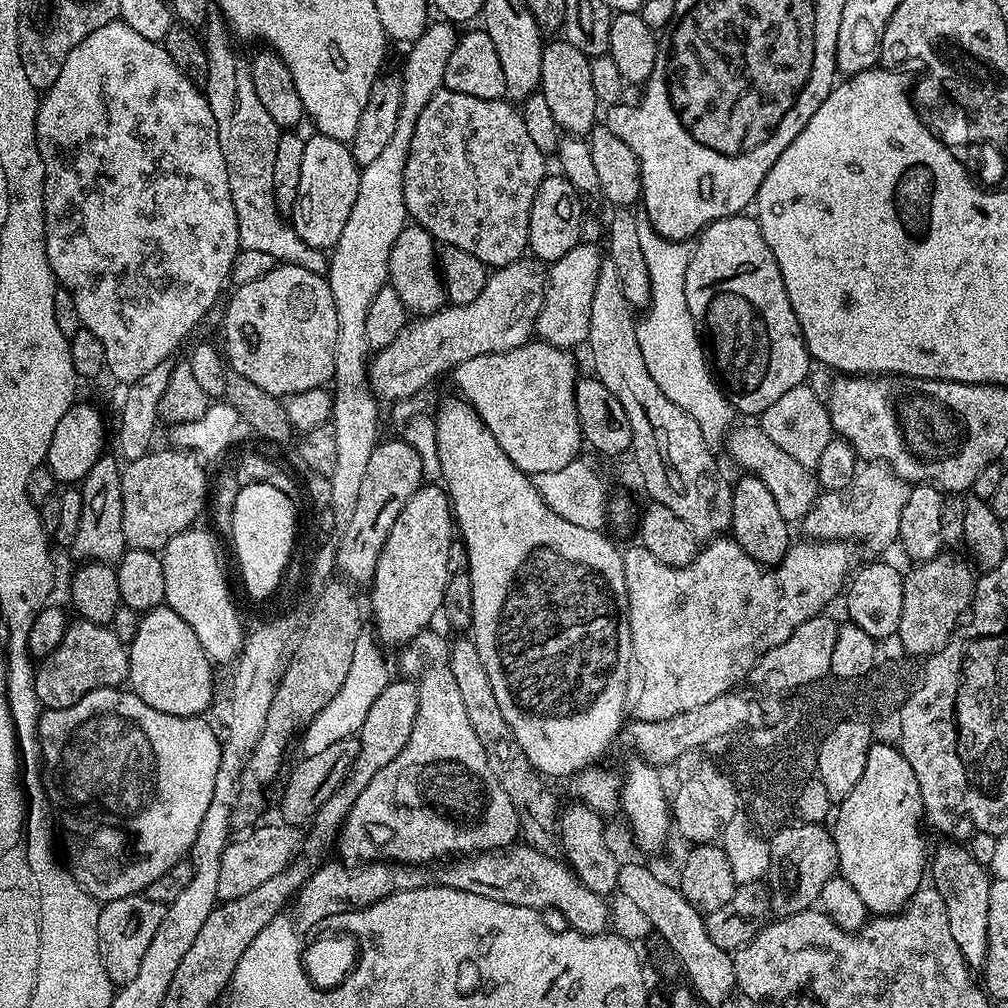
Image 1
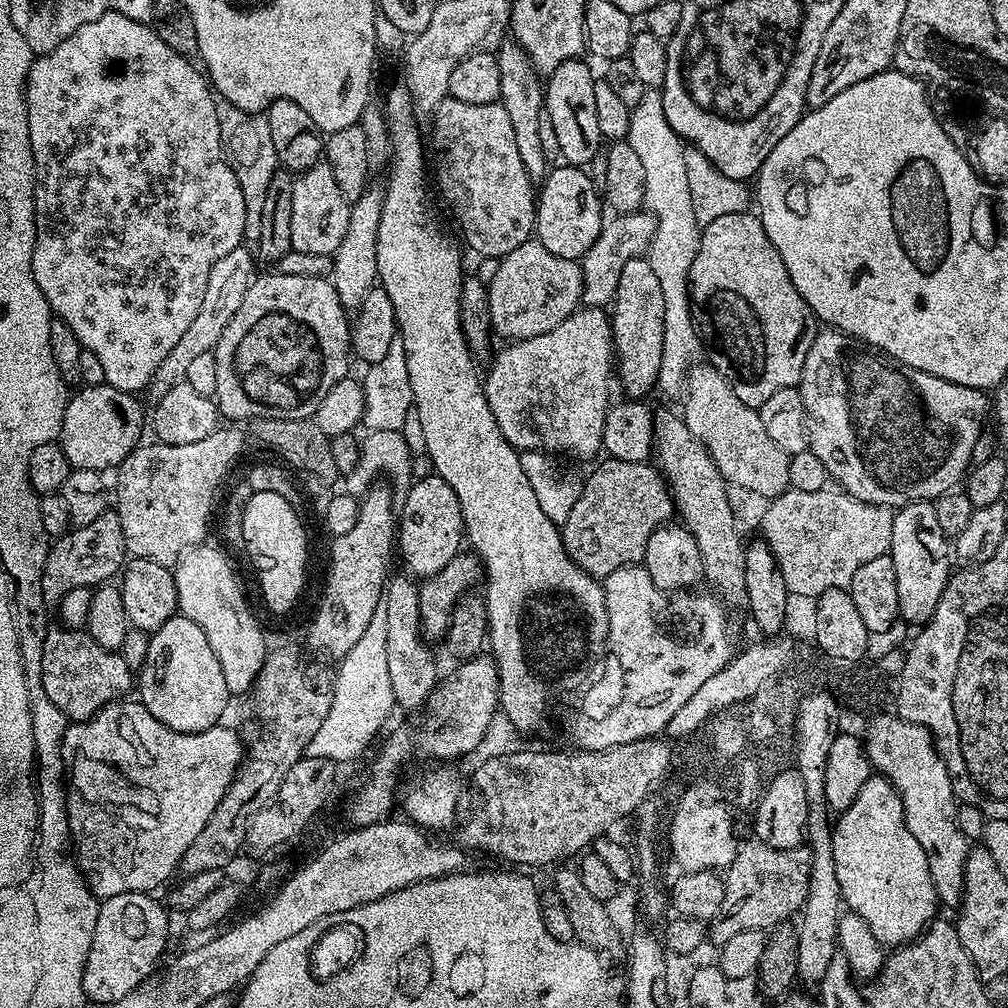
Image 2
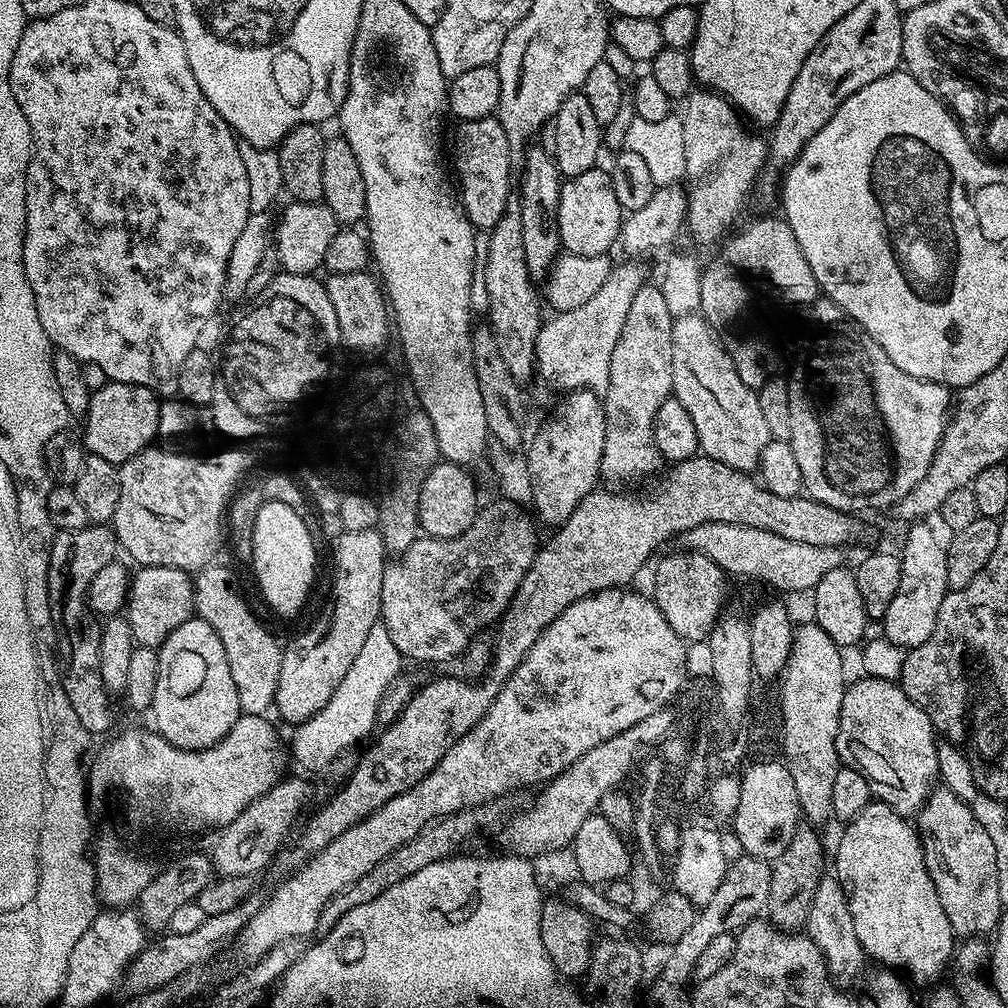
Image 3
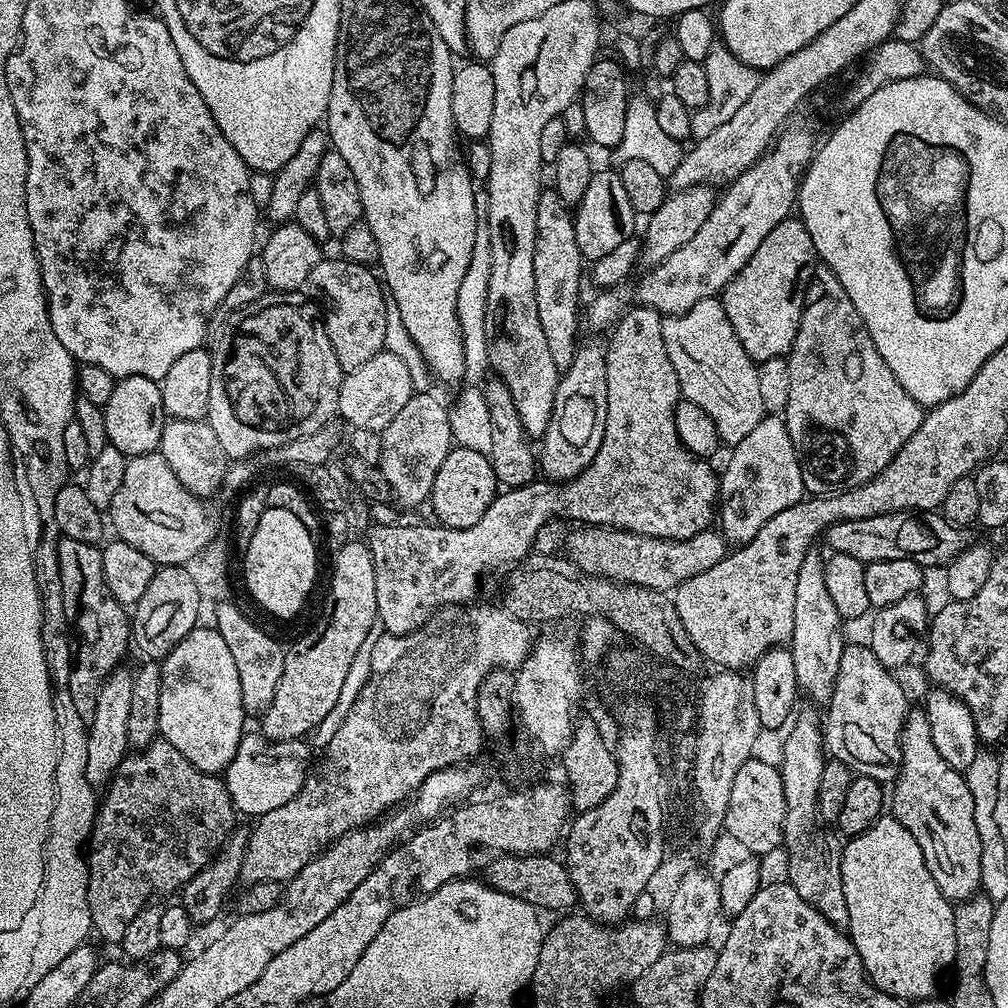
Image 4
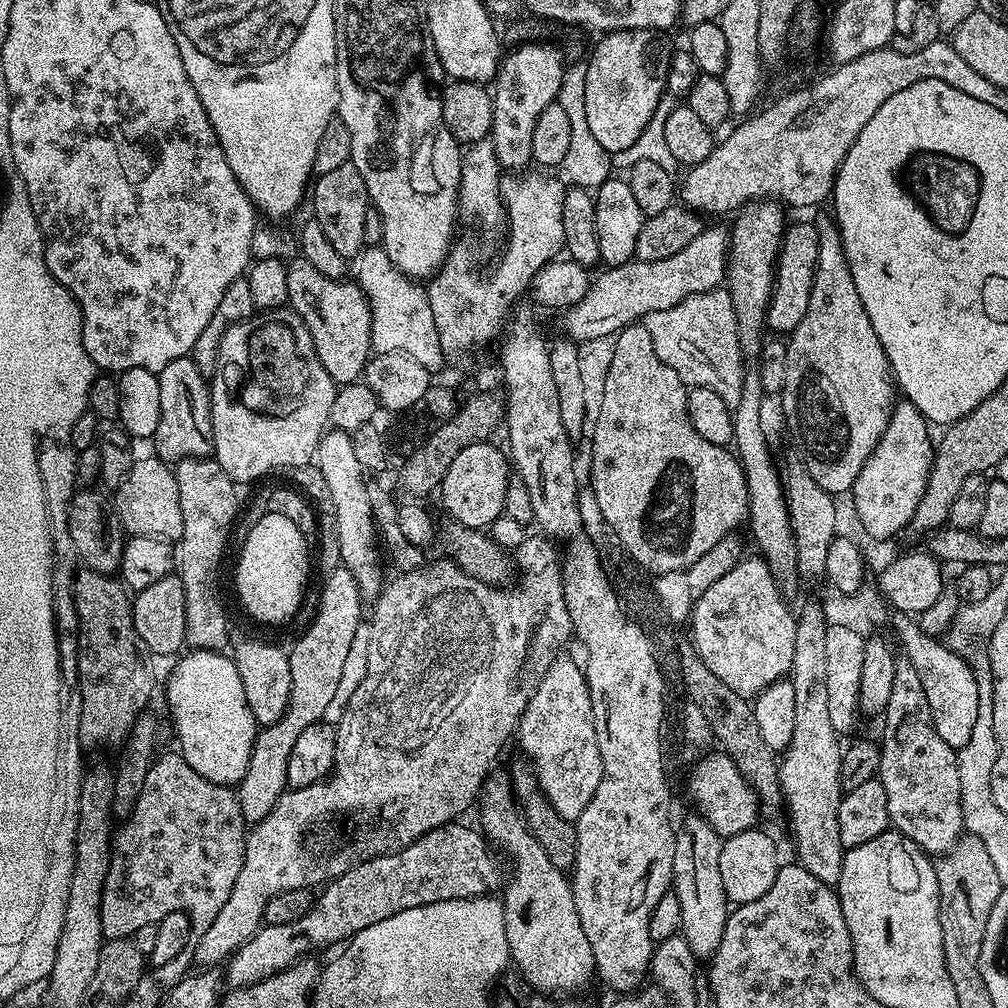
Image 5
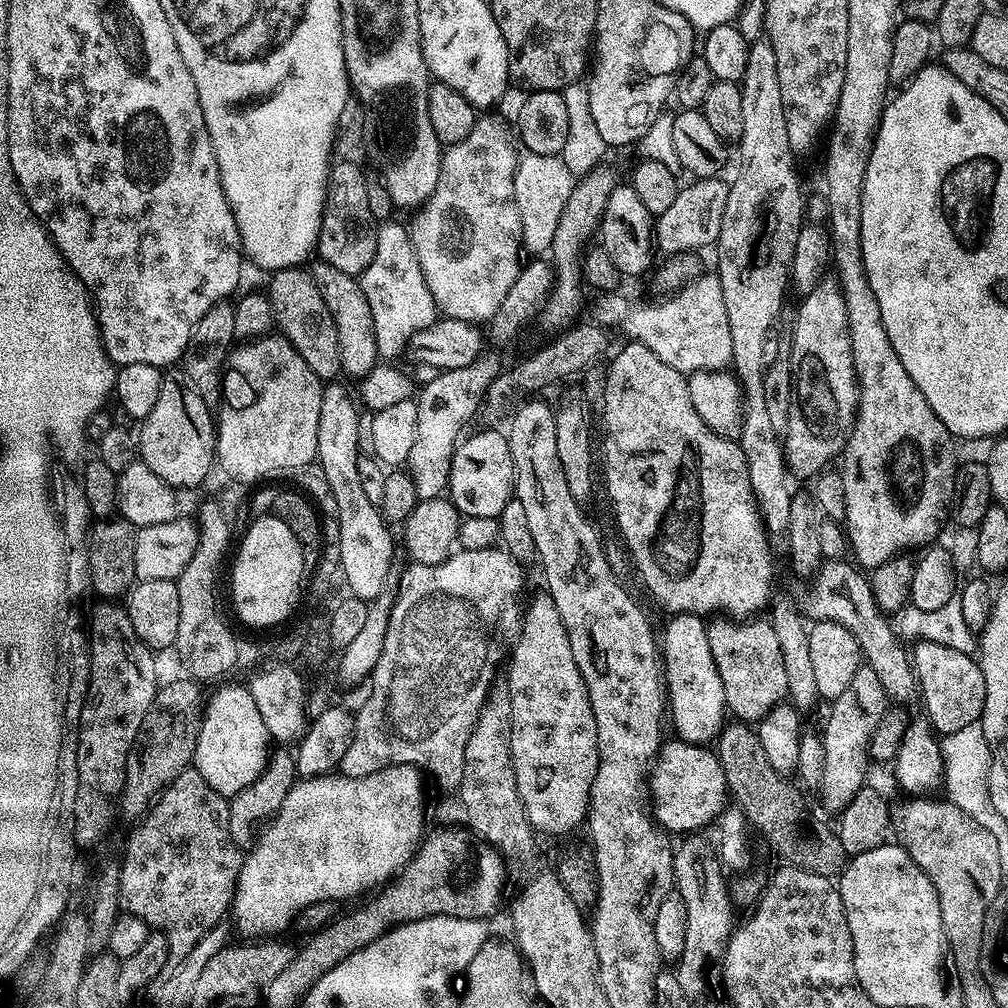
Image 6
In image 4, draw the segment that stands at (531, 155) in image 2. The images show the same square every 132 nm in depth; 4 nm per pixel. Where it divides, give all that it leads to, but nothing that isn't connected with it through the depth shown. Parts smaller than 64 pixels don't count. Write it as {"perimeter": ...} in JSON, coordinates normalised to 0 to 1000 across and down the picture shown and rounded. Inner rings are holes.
{"perimeter":[[[544,185],[534,196],[534,220],[530,232],[530,300],[534,303],[534,320],[542,334],[542,343],[546,346],[546,356],[556,370],[563,368],[569,358],[571,344],[577,325],[577,302],[575,306],[575,269],[581,266],[581,259],[573,248],[573,236],[569,236],[568,207],[552,191],[551,186]]]}

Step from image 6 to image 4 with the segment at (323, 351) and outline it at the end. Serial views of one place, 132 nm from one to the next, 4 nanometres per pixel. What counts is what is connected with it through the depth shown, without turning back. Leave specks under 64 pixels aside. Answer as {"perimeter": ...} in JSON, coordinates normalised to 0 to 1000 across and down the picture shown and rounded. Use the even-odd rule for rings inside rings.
{"perimeter":[[[318,256],[315,264],[308,268],[306,282],[313,285],[313,293],[319,299],[319,313],[323,331],[327,331],[327,343],[331,343],[335,359],[342,370],[346,370],[382,348],[384,304],[387,298],[378,275],[366,263],[353,262],[342,256],[334,257]]]}

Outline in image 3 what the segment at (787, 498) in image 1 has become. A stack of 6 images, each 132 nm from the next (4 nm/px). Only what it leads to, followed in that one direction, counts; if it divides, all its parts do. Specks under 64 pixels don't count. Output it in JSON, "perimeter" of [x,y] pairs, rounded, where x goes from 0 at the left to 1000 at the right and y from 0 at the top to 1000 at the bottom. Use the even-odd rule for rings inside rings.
{"perimeter":[[[693,312],[672,313],[667,318],[667,393],[684,408],[688,427],[692,427],[693,447],[697,451],[733,468],[745,469],[753,465],[756,446],[760,446],[766,432],[760,423],[756,402],[752,400],[752,388],[732,375],[732,367],[718,346],[718,338]]]}

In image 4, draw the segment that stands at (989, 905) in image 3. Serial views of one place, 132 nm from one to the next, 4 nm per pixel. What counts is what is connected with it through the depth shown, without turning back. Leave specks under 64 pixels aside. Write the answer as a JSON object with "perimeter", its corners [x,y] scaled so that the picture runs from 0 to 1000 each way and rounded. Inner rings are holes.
{"perimeter":[[[915,704],[902,705],[895,720],[893,729],[893,771],[889,774],[889,783],[883,786],[883,806],[889,811],[903,827],[907,827],[907,835],[915,839],[915,847],[919,851],[919,859],[931,875],[935,887],[945,895],[963,893],[972,885],[974,871],[974,834],[970,832],[970,819],[966,819],[966,791],[962,788],[962,780],[954,766],[941,760],[935,748],[931,748],[927,740],[927,732],[923,729],[923,716]]]}

